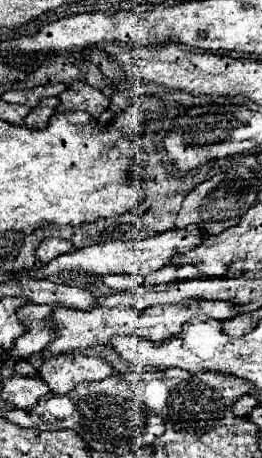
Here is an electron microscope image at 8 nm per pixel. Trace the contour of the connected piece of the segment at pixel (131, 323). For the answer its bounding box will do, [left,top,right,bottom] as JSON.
[44,301,238,355]

